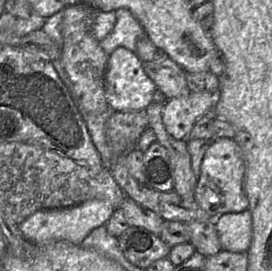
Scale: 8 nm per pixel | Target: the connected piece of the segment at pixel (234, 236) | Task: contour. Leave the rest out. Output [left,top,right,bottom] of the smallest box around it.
[214,210,253,253]

